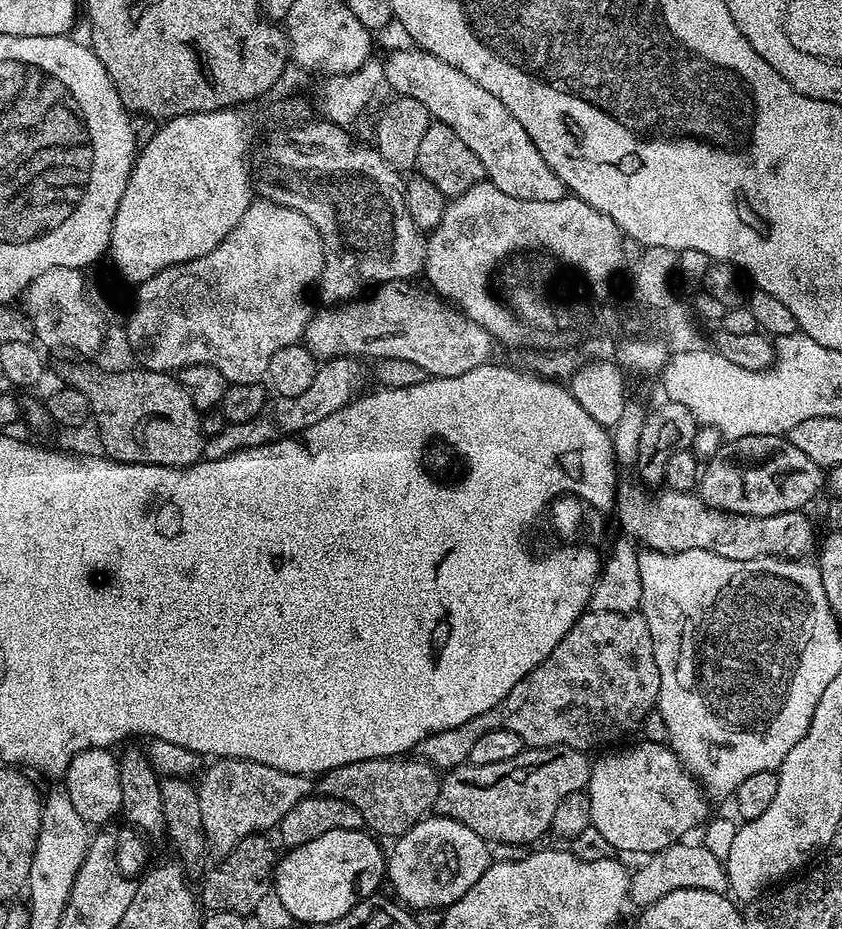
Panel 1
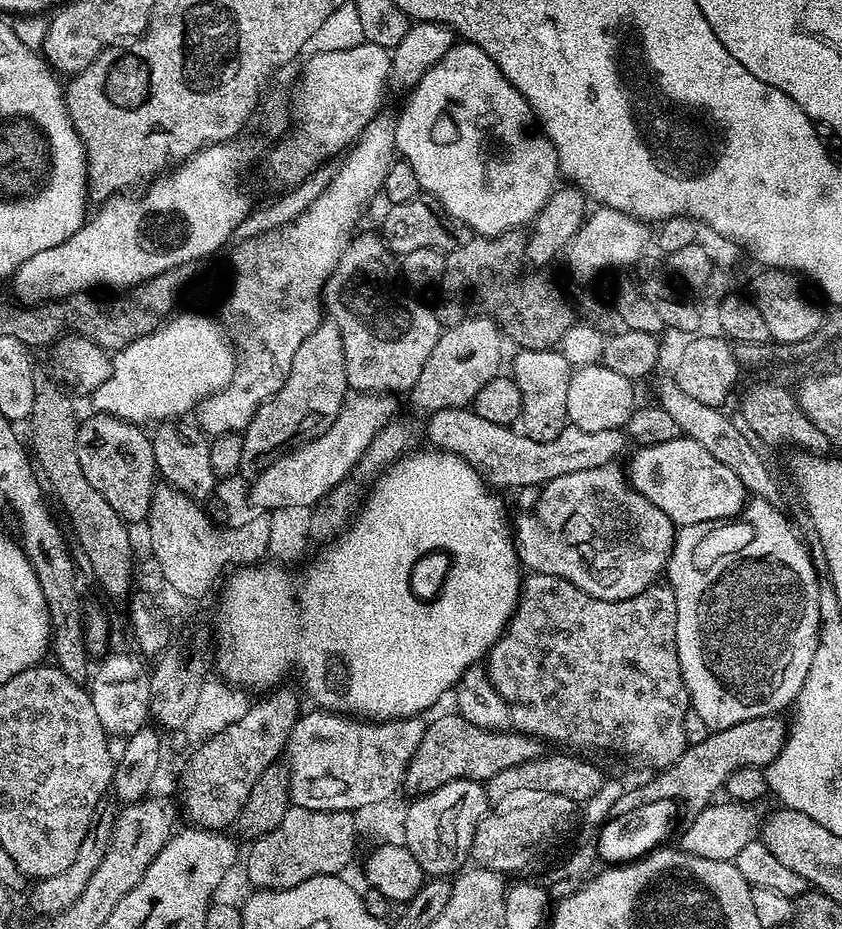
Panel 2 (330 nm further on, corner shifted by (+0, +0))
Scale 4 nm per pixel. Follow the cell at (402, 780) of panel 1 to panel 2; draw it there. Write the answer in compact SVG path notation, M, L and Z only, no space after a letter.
M459 714L452 716L440 716L433 724L429 723L424 730L424 737L406 770L403 791L409 792L409 797L425 796L438 786L446 786L446 782L455 780L479 780L487 782L494 778L494 774L502 774L502 770L510 770L510 766L522 766L524 762L538 760L545 755L545 741L536 740L533 736L527 736L515 730L506 732L487 732L482 730L482 726L474 726L474 722L466 722Z

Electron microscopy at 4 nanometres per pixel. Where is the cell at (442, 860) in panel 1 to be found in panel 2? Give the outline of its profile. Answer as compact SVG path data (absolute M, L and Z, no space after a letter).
M455 780L438 786L425 796L417 796L407 805L404 847L414 854L425 877L451 877L469 863L476 824L486 815L490 801L485 785L479 780Z

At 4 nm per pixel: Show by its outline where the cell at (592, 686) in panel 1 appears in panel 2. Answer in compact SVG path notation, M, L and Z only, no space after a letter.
M541 572L528 574L523 577L520 589L520 601L512 611L512 617L498 642L488 652L486 657L486 671L494 690L502 694L502 702L510 710L512 728L515 731L533 736L549 745L565 744L565 749L593 748L596 752L613 752L616 756L625 756L628 760L637 760L651 770L661 770L671 767L678 762L688 747L686 730L682 727L686 722L686 714L690 711L690 701L686 682L680 673L678 662L678 646L676 645L676 627L678 626L678 602L674 602L674 590L667 582L651 584L642 594L625 600L599 600L583 592L571 579L563 576L547 576Z

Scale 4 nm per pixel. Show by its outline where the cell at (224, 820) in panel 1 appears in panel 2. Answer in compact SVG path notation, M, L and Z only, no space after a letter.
M327 710L311 711L305 711L296 719L294 730L290 730L288 735L286 763L292 804L295 807L355 813L360 806L391 800L396 796L396 791L399 793L403 789L406 770L424 737L426 724L420 716L373 722Z

